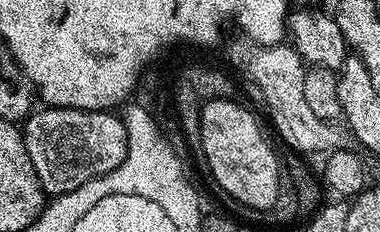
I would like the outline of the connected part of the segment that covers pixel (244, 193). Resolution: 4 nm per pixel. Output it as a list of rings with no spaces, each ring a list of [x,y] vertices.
[[[236,98],[230,99],[206,99],[204,105],[201,107],[201,131],[202,131],[202,145],[199,148],[200,154],[205,154],[205,163],[209,166],[209,171],[213,174],[213,179],[222,187],[224,194],[233,198],[237,204],[242,208],[250,207],[253,211],[265,211],[268,207],[273,207],[277,203],[277,194],[281,191],[281,179],[283,183],[283,163],[277,160],[277,155],[273,152],[273,147],[269,144],[269,139],[267,136],[261,132],[261,123],[244,107],[243,104],[237,103]]]

